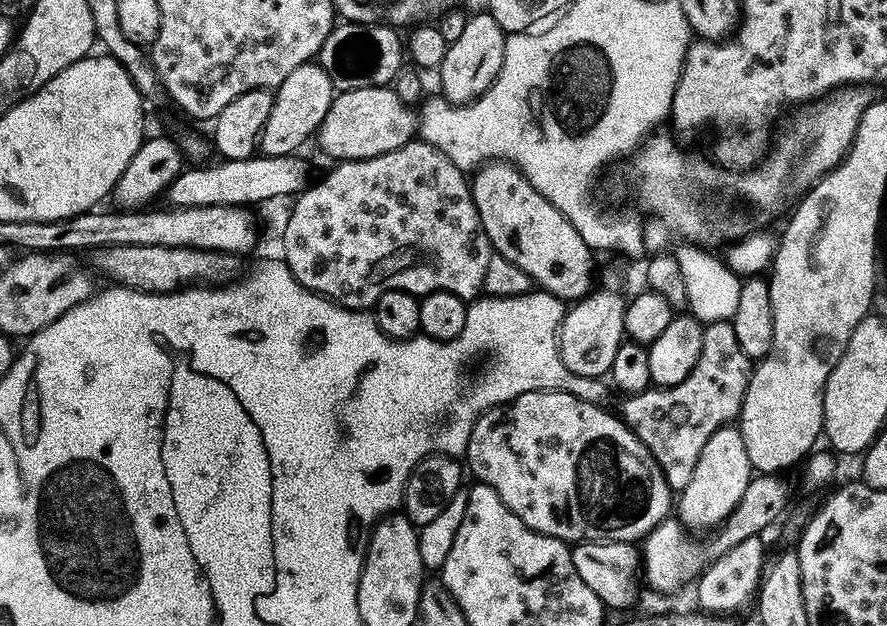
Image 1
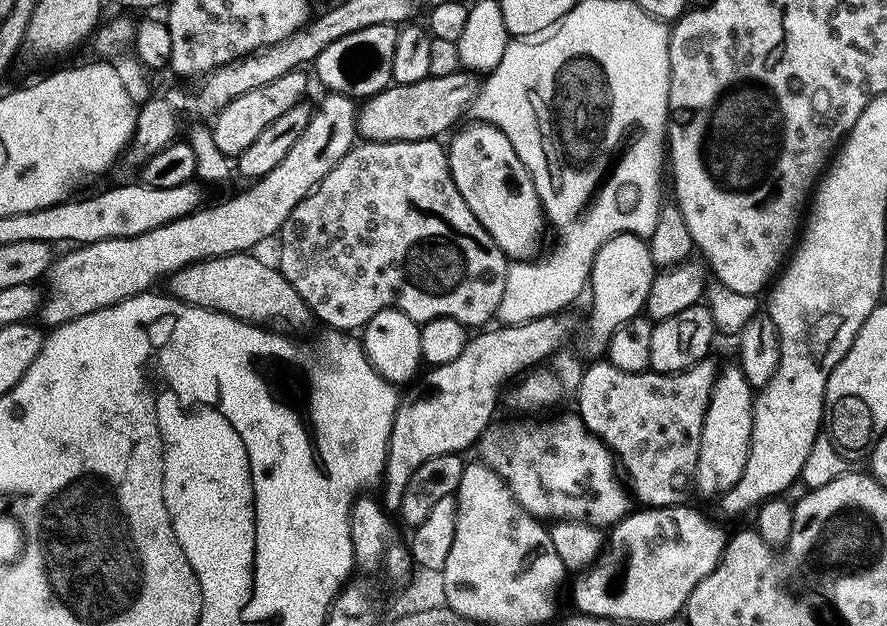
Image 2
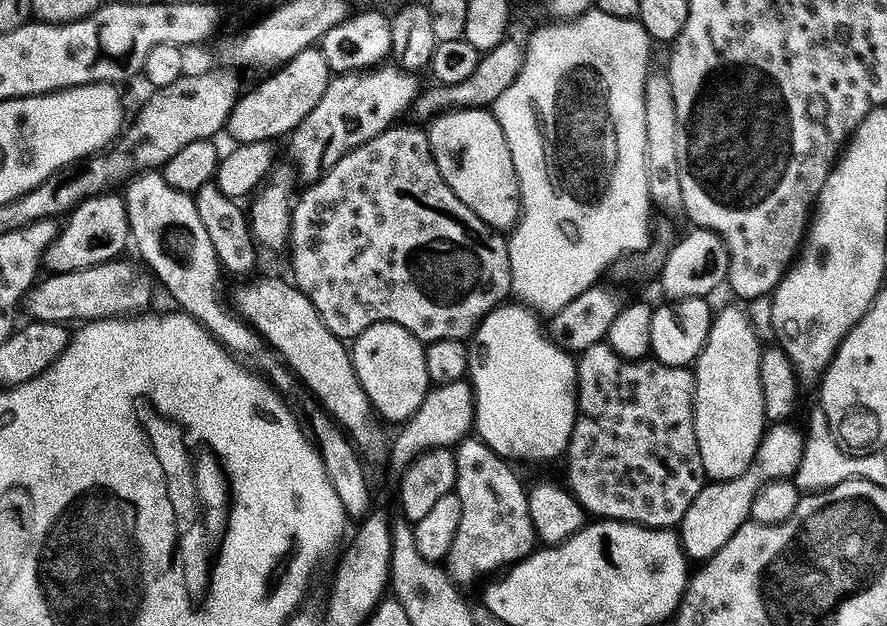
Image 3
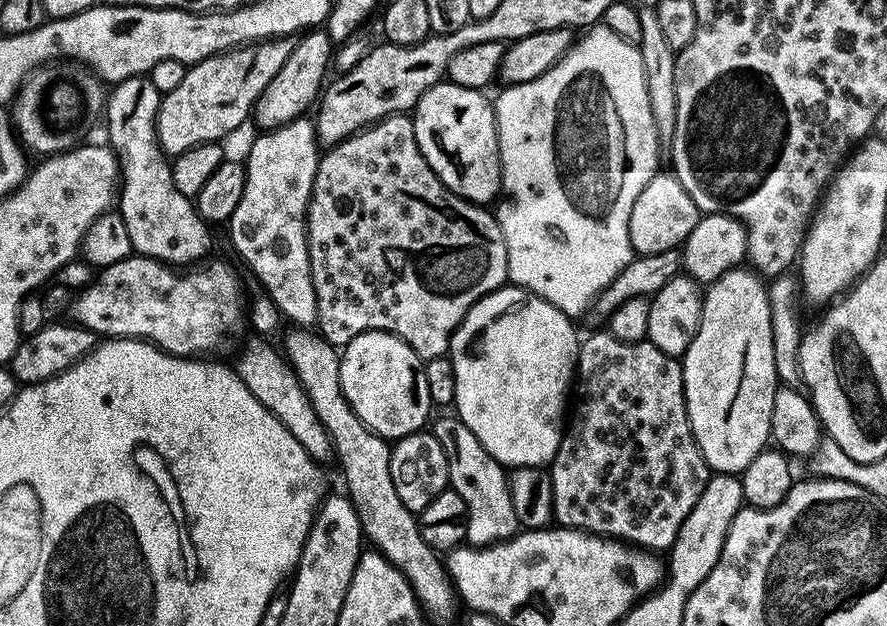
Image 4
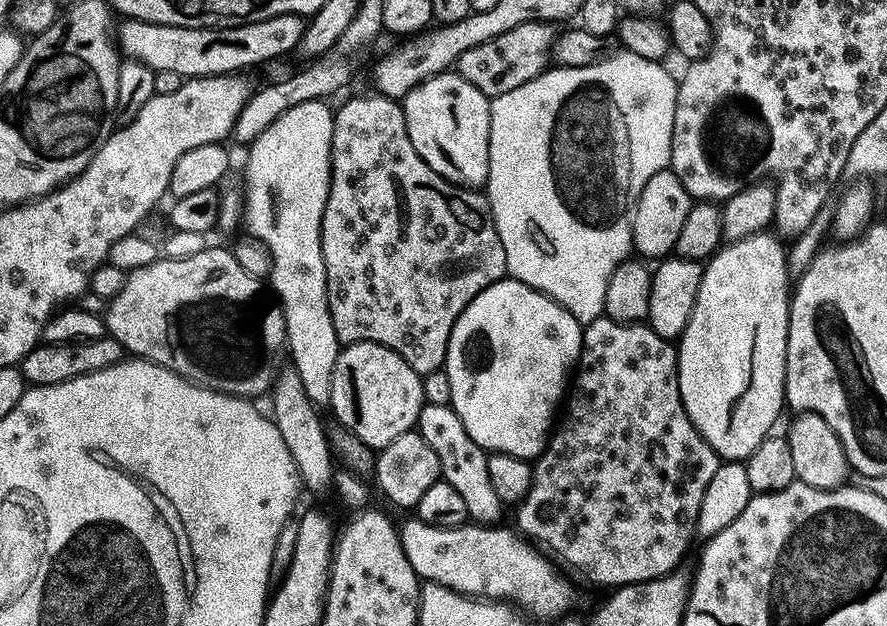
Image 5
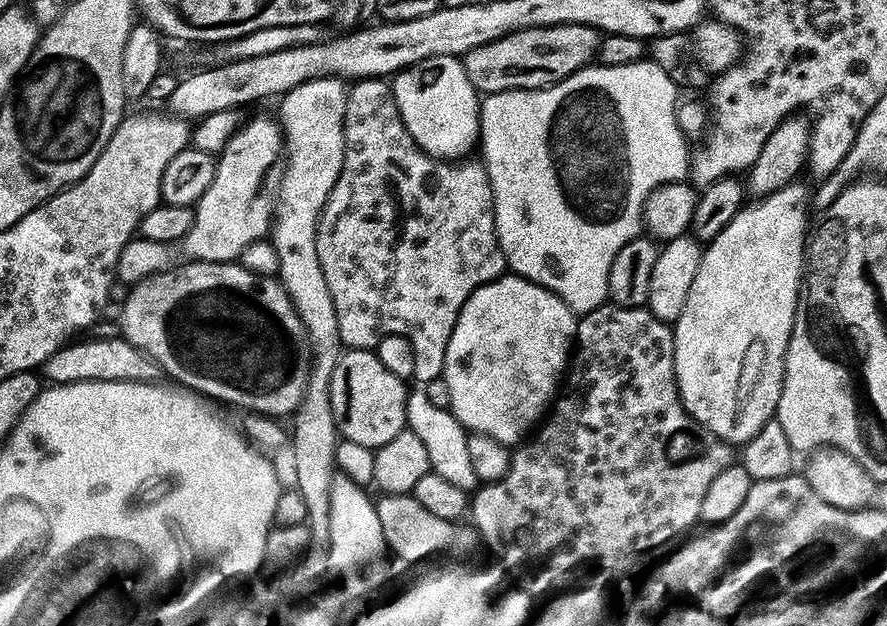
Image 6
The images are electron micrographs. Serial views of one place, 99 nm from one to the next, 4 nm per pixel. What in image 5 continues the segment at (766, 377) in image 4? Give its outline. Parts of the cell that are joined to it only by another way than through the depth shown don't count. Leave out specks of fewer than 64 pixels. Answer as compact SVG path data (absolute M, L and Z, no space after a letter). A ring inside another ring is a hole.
M765 230L725 243L703 265L700 274L700 285L696 290L696 301L692 306L692 313L684 326L684 332L678 337L676 383L680 385L680 397L684 403L684 409L687 410L688 417L692 419L692 424L700 431L700 435L704 437L704 441L716 451L717 456L728 462L747 461L748 455L764 441L765 436L769 435L775 429L772 427L775 426L776 419L780 416L780 411L785 411L786 408L786 401L784 399L784 371L786 370L786 346L788 345L790 269L787 266L785 245L783 244L782 246L779 242L781 243L771 231Z

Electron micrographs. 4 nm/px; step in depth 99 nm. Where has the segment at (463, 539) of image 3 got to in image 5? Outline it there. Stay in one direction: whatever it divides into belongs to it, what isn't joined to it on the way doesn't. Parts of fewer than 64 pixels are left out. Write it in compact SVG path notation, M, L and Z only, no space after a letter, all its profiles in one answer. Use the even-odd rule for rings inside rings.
M425 403L420 410L418 431L438 454L442 479L462 494L469 517L476 522L495 521L492 519L502 510L502 503L490 482L490 472L487 470L489 453L480 448L470 434L466 434L466 426L462 426L458 414L447 404Z

